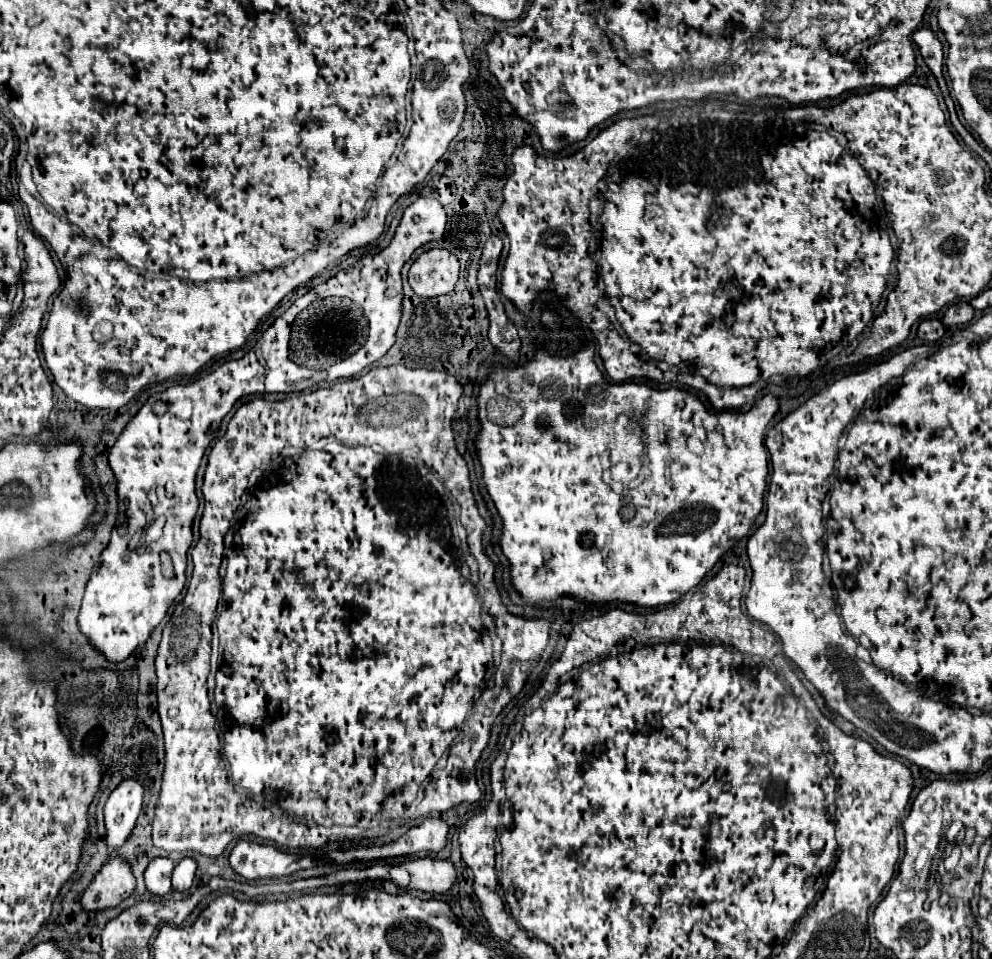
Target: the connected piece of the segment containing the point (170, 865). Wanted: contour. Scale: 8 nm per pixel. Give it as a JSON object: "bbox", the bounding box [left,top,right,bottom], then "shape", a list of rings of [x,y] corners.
{"bbox":[144,858,174,896],"shape":[[[156,858],[152,864],[148,864],[144,872],[148,892],[154,896],[166,896],[170,892],[172,870],[174,870],[174,862],[170,858]]]}

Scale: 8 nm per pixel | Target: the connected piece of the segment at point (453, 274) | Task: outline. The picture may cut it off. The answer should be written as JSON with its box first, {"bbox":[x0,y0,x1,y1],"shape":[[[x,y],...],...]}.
{"bbox":[408,250,458,298],"shape":[[[428,250],[416,258],[408,272],[412,290],[422,298],[436,298],[454,290],[458,282],[458,258],[444,250]]]}

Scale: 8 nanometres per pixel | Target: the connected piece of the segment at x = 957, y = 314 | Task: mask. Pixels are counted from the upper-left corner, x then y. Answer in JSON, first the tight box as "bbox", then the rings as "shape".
{"bbox":[942,300,974,326],"shape":[[[962,300],[962,302],[952,304],[946,310],[942,322],[944,322],[944,326],[966,326],[972,322],[972,318],[974,318],[974,308],[966,300]]]}

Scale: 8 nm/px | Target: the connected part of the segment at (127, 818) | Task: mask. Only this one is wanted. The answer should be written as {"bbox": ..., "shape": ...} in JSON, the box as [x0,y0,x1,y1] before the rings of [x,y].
{"bbox":[104,780,144,850],"shape":[[[124,780],[108,798],[104,806],[104,820],[106,820],[106,846],[118,850],[136,824],[136,818],[142,808],[144,788],[136,780]]]}

